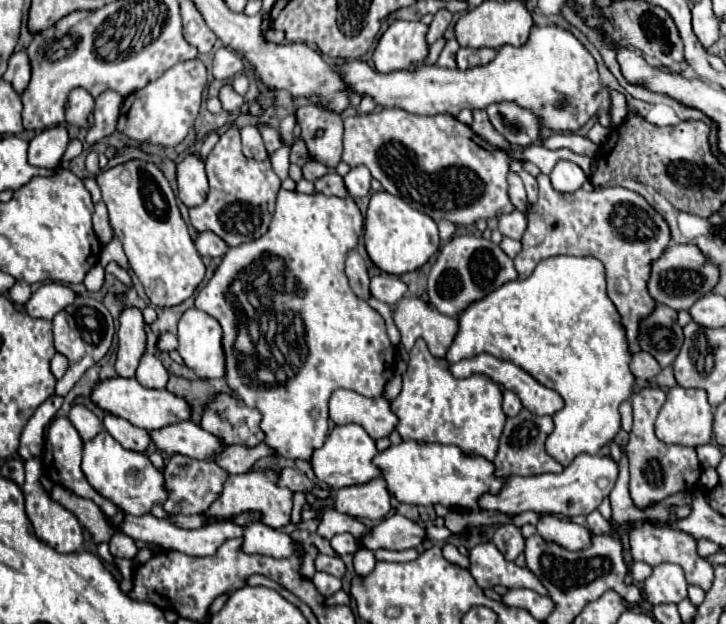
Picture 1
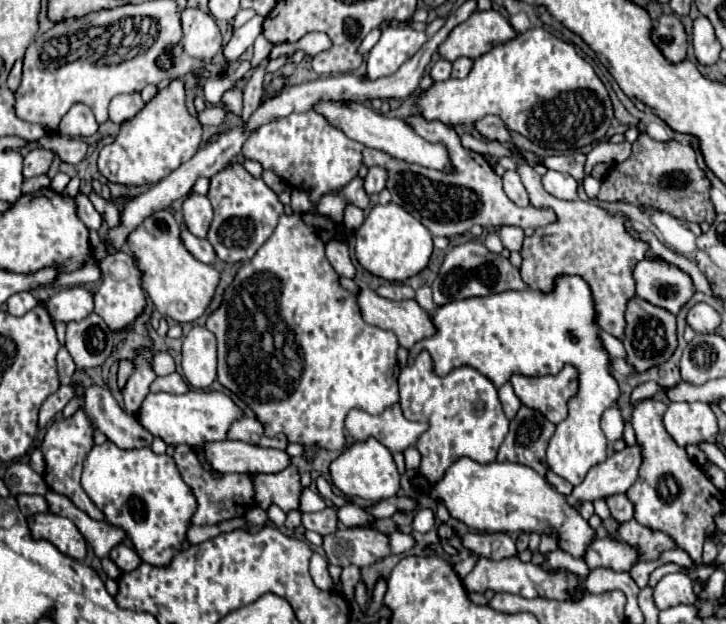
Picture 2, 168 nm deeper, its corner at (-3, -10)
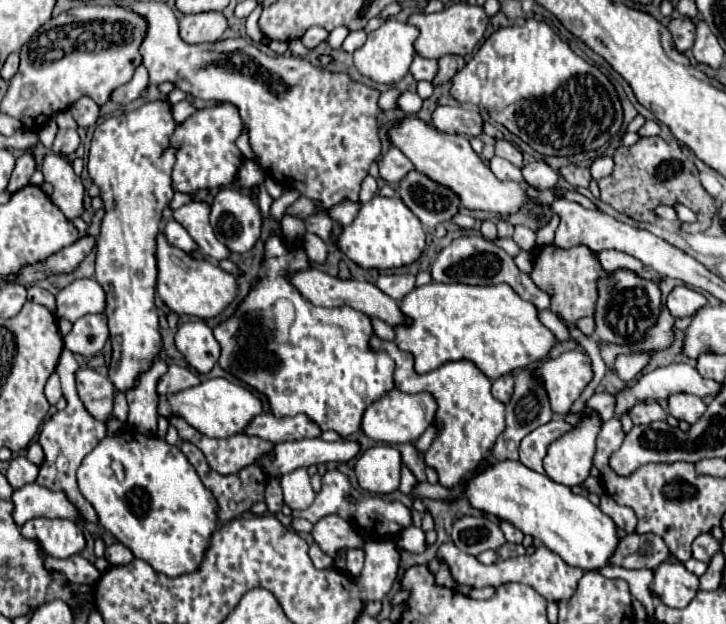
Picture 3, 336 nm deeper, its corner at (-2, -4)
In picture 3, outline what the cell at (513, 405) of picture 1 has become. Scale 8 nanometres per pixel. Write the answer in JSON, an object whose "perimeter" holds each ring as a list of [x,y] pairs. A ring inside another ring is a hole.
{"perimeter":[[[512,374],[500,376],[498,380],[492,382],[492,396],[498,398],[502,404],[506,404],[510,400],[512,390],[514,390],[514,376]]]}

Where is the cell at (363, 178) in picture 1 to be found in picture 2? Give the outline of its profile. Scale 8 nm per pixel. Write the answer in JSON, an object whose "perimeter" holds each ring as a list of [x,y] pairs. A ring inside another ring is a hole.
{"perimeter":[[[381,166],[369,168],[369,174],[365,178],[365,190],[369,194],[377,194],[385,188],[385,184],[387,184],[387,170],[381,168]]]}

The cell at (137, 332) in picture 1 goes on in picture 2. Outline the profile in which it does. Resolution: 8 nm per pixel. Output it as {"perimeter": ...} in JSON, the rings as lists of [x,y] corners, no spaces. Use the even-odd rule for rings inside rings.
{"perimeter":[[[141,350],[139,356],[135,358],[135,372],[129,376],[127,386],[123,390],[123,400],[125,400],[125,412],[129,416],[137,416],[141,402],[145,400],[145,396],[149,394],[149,386],[151,382],[157,378],[157,374],[153,372],[153,368],[149,366],[149,350]]]}

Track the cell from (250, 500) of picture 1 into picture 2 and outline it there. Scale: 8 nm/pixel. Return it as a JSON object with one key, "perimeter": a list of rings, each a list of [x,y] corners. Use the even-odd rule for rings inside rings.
{"perimeter":[[[289,466],[277,476],[255,476],[255,500],[263,510],[267,510],[269,504],[277,504],[283,512],[297,510],[301,492],[303,486],[295,466]]]}

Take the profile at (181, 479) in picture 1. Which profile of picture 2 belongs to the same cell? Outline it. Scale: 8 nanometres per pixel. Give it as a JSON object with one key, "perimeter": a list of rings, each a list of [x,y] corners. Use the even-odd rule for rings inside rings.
{"perimeter":[[[179,444],[175,448],[173,458],[177,462],[177,468],[179,468],[183,480],[193,488],[193,492],[197,496],[197,502],[199,502],[197,512],[193,514],[193,524],[199,524],[199,526],[217,524],[217,522],[229,520],[233,516],[247,514],[251,508],[257,506],[255,488],[253,488],[253,476],[249,476],[249,474],[225,474],[223,478],[213,478],[213,476],[209,476],[209,472],[205,472],[201,468],[201,462],[199,462],[197,454],[187,444]]]}

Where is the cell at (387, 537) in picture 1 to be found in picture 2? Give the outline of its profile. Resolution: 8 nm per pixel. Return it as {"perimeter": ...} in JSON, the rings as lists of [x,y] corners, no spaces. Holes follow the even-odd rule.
{"perimeter":[[[345,528],[323,538],[323,550],[335,566],[371,566],[389,556],[389,538],[371,528]]]}

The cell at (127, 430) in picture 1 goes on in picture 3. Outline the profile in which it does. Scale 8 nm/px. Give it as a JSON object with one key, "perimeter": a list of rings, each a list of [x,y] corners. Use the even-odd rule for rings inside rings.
{"perimeter":[[[82,368],[76,374],[76,386],[78,386],[78,396],[82,404],[88,408],[88,412],[96,420],[106,422],[112,414],[112,404],[114,404],[114,386],[110,378],[98,374],[92,368]]]}

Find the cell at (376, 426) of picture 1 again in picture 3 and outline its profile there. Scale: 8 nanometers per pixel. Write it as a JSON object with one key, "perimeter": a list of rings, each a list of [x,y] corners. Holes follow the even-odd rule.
{"perimeter":[[[390,390],[384,394],[380,400],[372,402],[362,416],[362,430],[368,438],[376,442],[386,442],[386,444],[404,444],[404,442],[414,442],[418,440],[426,428],[432,424],[436,412],[436,400],[428,392],[420,394],[404,394],[400,390]]]}

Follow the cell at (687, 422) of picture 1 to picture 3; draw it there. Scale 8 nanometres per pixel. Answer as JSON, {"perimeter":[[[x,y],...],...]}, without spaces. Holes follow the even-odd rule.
{"perimeter":[[[674,394],[668,398],[668,414],[672,414],[676,420],[684,420],[688,424],[694,424],[706,410],[706,404],[692,394]]]}

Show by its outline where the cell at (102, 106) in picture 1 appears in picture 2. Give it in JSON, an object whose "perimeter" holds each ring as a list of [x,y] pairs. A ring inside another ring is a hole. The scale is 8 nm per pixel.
{"perimeter":[[[45,134],[41,140],[39,140],[39,144],[43,146],[43,148],[47,148],[47,150],[51,150],[57,158],[61,158],[63,162],[67,162],[67,164],[79,164],[81,160],[83,160],[83,156],[85,156],[85,142],[81,140],[81,138],[74,138],[65,140],[65,138],[61,138],[59,134]]]}

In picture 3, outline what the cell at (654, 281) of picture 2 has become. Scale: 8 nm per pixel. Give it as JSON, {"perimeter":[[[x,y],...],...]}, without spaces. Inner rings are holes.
{"perimeter":[[[602,250],[602,252],[598,252],[598,260],[600,260],[600,264],[604,266],[606,272],[630,270],[630,272],[638,274],[644,280],[650,280],[650,282],[656,282],[656,284],[662,282],[662,278],[656,272],[646,268],[640,260],[632,258],[630,254],[624,254],[624,252],[618,252],[618,250]]]}

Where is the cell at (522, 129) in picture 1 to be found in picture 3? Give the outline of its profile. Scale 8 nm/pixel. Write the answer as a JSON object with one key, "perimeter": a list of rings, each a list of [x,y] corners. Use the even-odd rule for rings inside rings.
{"perimeter":[[[438,106],[432,114],[432,126],[448,134],[464,136],[480,136],[484,132],[480,112],[466,110],[464,106]]]}

